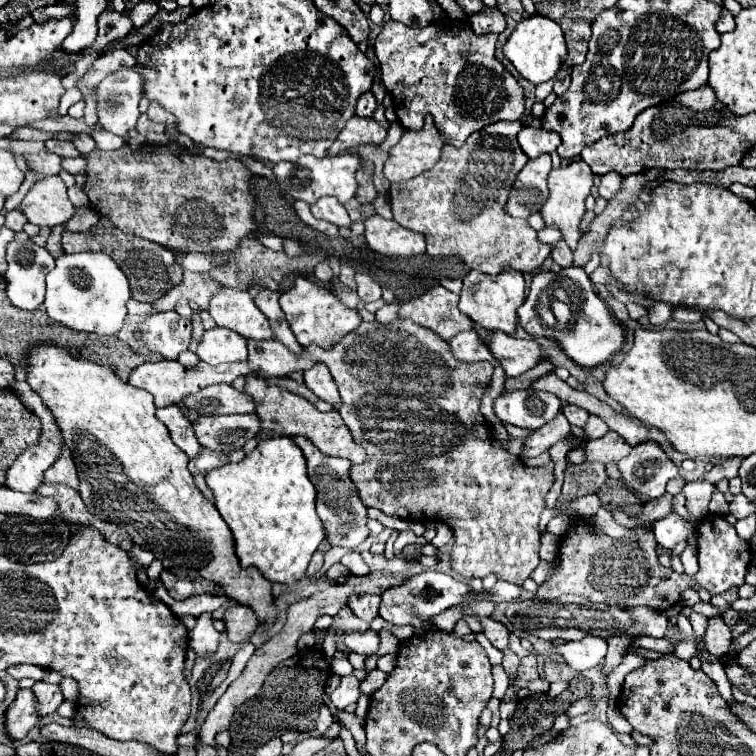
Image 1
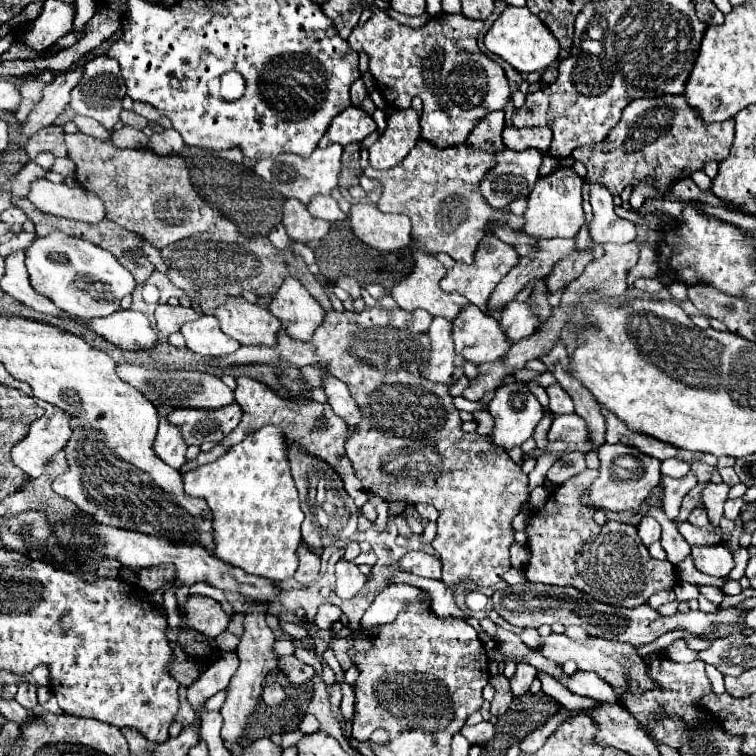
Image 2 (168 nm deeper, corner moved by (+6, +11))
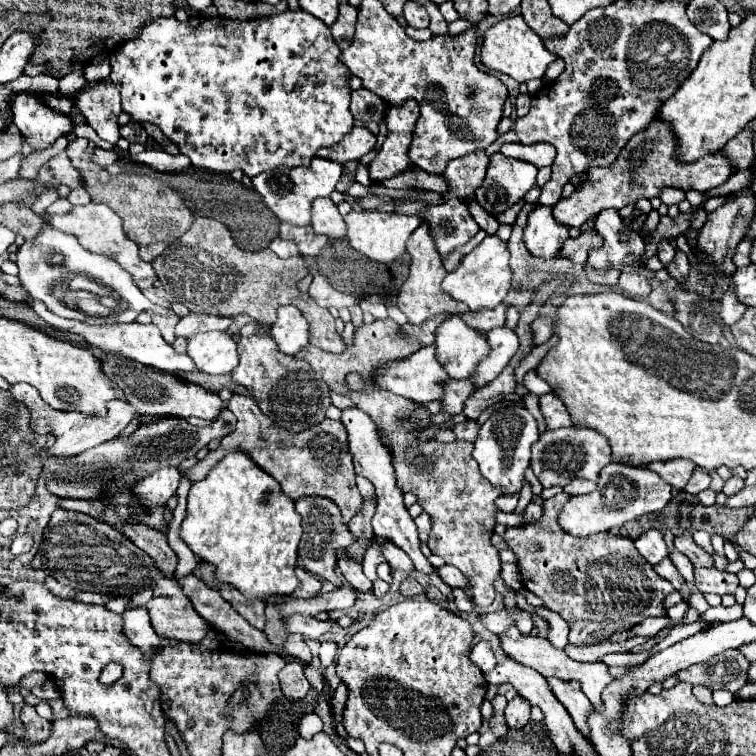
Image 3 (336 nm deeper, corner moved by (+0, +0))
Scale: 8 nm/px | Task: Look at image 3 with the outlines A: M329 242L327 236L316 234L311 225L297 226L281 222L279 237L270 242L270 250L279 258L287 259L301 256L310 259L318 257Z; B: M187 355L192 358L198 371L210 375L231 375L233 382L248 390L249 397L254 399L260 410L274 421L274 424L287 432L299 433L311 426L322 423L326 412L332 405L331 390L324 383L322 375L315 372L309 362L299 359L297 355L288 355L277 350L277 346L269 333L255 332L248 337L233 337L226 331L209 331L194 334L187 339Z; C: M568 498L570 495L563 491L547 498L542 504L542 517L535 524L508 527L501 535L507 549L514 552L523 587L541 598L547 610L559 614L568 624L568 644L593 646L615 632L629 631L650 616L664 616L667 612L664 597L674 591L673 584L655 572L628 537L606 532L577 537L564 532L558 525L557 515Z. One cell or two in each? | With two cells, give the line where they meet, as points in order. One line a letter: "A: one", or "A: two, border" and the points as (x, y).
A: two, border (278, 237), (293, 242), (299, 255)
B: two, border (236, 337), (238, 363), (231, 370), (231, 374)
C: one

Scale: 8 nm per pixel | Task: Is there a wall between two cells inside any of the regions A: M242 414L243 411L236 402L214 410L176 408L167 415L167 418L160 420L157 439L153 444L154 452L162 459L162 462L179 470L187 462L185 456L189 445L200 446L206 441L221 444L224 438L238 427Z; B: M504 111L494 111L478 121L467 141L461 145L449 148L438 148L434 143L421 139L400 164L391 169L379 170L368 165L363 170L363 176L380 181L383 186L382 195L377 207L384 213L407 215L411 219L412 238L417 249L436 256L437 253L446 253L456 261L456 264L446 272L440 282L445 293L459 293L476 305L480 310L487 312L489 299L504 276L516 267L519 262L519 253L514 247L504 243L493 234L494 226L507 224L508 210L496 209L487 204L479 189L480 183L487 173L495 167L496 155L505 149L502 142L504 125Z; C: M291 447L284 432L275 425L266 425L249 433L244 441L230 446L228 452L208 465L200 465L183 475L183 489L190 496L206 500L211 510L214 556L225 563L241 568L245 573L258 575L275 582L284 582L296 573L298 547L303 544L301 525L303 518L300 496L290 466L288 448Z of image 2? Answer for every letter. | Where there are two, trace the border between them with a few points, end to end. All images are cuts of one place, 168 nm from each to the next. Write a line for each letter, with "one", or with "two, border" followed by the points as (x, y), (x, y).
A: two, border (167, 418), (180, 430), (188, 445)
B: two, border (492, 233), (488, 232), (481, 239), (470, 263), (456, 262)
C: one

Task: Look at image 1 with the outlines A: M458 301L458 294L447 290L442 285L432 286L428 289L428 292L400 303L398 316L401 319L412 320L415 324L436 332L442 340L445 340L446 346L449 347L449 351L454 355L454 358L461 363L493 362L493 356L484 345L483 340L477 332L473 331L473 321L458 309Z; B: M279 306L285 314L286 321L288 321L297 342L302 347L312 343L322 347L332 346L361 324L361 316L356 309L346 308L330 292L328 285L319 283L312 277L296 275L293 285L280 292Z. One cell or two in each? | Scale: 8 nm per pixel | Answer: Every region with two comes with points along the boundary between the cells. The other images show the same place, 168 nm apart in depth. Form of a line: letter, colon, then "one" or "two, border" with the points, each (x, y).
A: two, border (472, 331), (460, 331), (446, 342)
B: one

